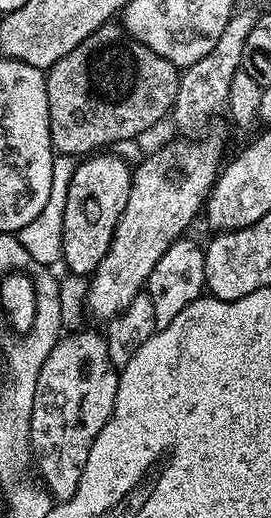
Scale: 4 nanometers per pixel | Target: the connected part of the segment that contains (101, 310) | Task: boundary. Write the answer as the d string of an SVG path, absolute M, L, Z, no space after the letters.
M203 135L198 139L181 139L185 141L171 141L168 145L161 146L156 153L149 154L147 158L144 156L134 166L129 203L125 203L125 211L117 223L105 259L101 259L101 263L89 277L91 290L87 293L87 309L93 316L100 317L103 323L110 322L111 318L125 311L125 307L129 307L133 298L144 292L153 267L157 267L157 263L163 258L165 251L169 251L171 244L186 234L183 232L194 223L195 216L198 213L200 216L208 194L215 185L215 178L219 176L225 161L222 139L207 136Z

